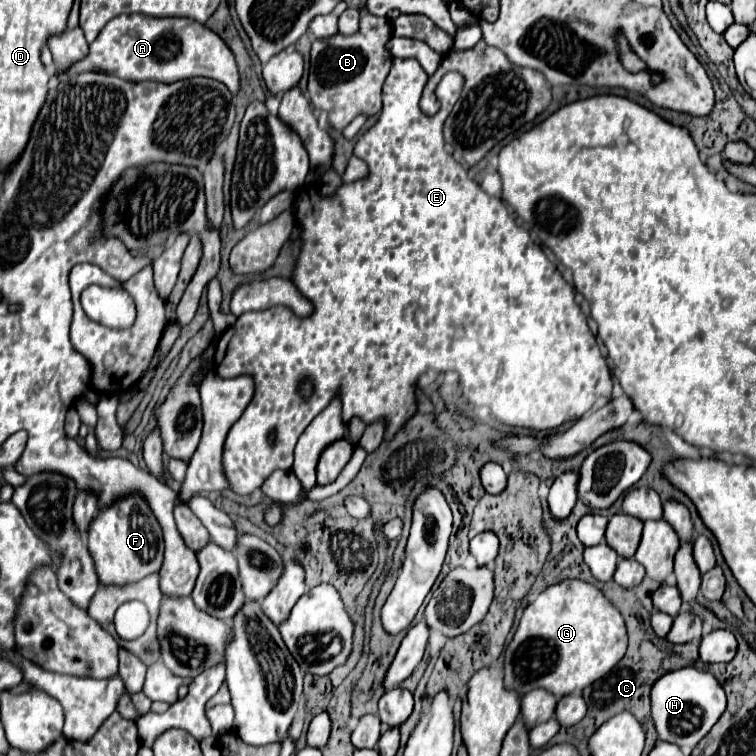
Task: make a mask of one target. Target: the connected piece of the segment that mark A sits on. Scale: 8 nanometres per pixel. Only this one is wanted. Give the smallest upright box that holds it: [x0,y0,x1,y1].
[75,16,239,94]

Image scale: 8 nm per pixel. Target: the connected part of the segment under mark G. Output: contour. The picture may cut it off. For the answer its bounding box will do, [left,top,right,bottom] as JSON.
[503,580,627,700]

